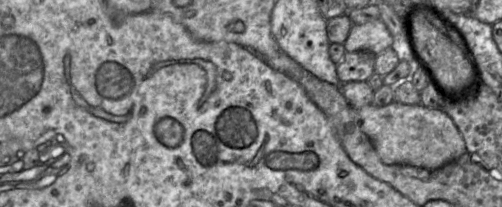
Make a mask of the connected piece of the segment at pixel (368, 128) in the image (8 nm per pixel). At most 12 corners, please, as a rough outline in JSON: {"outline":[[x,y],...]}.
{"outline":[[356,109],[387,165],[439,169],[467,153],[440,109]]}

